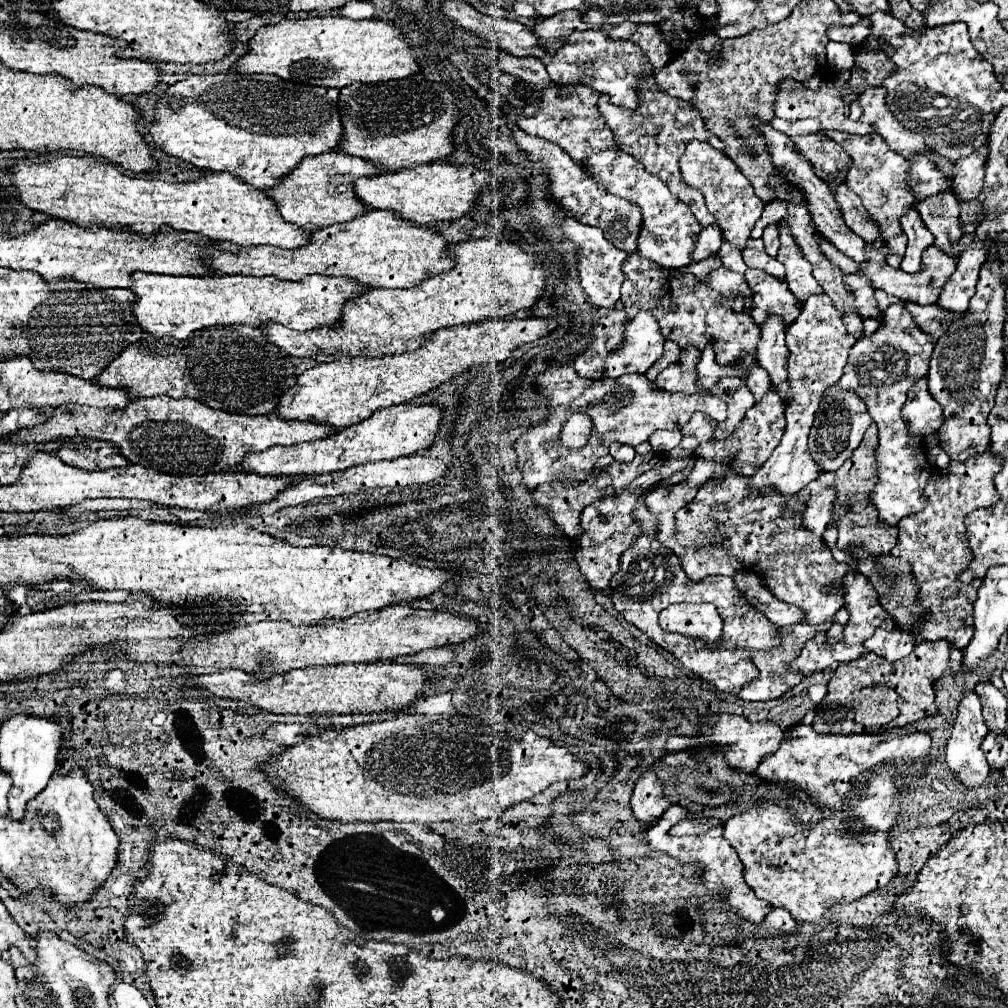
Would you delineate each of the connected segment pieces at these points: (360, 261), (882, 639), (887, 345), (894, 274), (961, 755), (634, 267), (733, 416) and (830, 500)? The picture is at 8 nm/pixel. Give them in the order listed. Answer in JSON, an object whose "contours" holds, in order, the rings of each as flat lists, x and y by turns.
{"contours":[[[370,210,352,222,312,232,312,242,296,250,272,246,242,248,236,254,230,250,214,250,210,252,208,268,220,274,276,276,284,280,300,280,308,274,348,276,370,288,412,288,428,276,452,270,454,258,450,256,450,246,452,244,432,228,402,220,390,210]],[[878,628,874,632,874,636,864,642,864,648,868,652,874,652,874,654,890,660,890,662,896,662,912,652,914,636,912,636,912,632,904,632,898,628,896,630]],[[904,302,892,304,884,310,884,324,872,336,864,336,852,346,844,374,838,380,842,388,854,390,866,402,868,414,878,426,880,442,876,460,880,480,872,492,872,504,878,508,880,520,890,526,896,526,904,516,920,512,926,506,922,488,932,470,922,442,916,440,916,436,908,432,908,424,904,424,902,406,910,386,916,380,926,378,934,346,936,340,918,328,910,312,904,308]],[[824,238,820,240,820,248,822,252,832,260,836,262,846,274,854,274,854,272,860,272,864,276,868,276,874,284,874,288,882,288,886,290,888,294,892,296,898,296,900,300,910,300,914,304,920,304,920,306,930,306,930,304,936,304,936,300,940,298,940,292,944,288,944,284,948,282,948,276,952,276,952,272,956,270,956,262,954,258,946,256,944,252,940,252,936,246,930,246,924,250,924,256,922,256,922,270,918,274,906,274,902,272,900,268,892,268,886,264,884,260,884,254,882,254,882,244,876,242,874,246,868,244,866,248,866,254,868,254,868,262,862,262,862,264,856,264,854,260,850,260,848,256,844,256,842,252,836,250,834,244,828,244]],[[964,690,962,692,962,700,958,704,958,718,956,718,956,724,954,724,954,730,952,730,952,736,948,740,948,746,946,746,946,762,948,766,956,772,956,776,968,786,968,788,976,788,980,786,988,772,990,772,990,766,986,762,986,756,984,752,980,750,980,742,982,738,988,734,988,728,984,724,984,716,982,716,982,704,980,704,980,698,976,696,976,692,972,690]],[[640,254,628,256,624,262,626,280,622,284,622,304,626,314,634,316,640,310,652,310,656,304,672,310,672,300,664,298,664,276,666,268,660,268,652,260,644,260]],[[724,378,724,380,720,380,716,384,716,388,712,388,712,394,720,396,728,404,726,420,720,422,716,426,716,430,714,430,714,438,722,440,722,438,730,436,734,426,744,418,746,410,752,408,754,396,752,396,752,392,748,392,748,386,740,378]],[[832,488,824,490,808,500,806,510,804,510,804,526,812,534,822,536,822,532,826,530,830,516,832,516,832,504,836,504,836,492,832,492]]]}

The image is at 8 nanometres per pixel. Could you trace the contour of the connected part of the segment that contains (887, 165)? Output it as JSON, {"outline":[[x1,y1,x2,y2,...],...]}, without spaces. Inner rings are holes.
{"outline":[[828,130,826,134,828,134,830,140,840,144,852,156,854,164,848,170,846,184,852,192,856,192,860,196,860,200,862,200,864,208,868,210,868,214,874,216,874,220,880,224,882,238,890,240,890,238,902,234,900,216,910,206,914,206,914,192,912,192,910,180,908,180,910,162,904,156,900,156,898,152,894,152,892,148,888,148,884,138,880,138,876,134,854,136,854,134,836,132,836,130]]}

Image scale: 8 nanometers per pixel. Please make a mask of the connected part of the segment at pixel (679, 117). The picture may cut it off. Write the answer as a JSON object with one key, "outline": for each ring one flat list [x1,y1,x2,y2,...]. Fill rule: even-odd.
{"outline":[[654,76,644,78,642,80,642,90,638,92,640,98,640,106,636,110,628,110,628,108,620,108,620,106,612,106,608,102,608,96,600,96,600,114,604,116,606,124,612,128,616,140,620,142,622,150,628,152,630,156,634,156,644,168,648,168,648,172,656,174,668,188,672,194,676,194,684,204,688,204,696,216,696,220,702,226,708,224,716,224,716,220,712,220,712,214,708,212,706,204,704,204,704,196,698,194,694,188,688,188,682,180,680,180,680,156,684,154,684,148,688,142,692,140,702,140,702,142,710,142,716,150,726,152,726,144,722,140,718,140,716,136,712,136,706,128,704,128,704,120,700,118,699,112,691,108,688,103,682,100,676,100,668,94,662,94,656,84,654,84]]}

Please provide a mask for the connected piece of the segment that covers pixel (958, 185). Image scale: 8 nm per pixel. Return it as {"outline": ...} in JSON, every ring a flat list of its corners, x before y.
{"outline":[[984,146,960,158,952,172,954,194,960,202,976,200,980,196,980,180,984,178]]}

